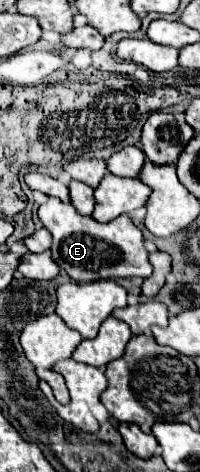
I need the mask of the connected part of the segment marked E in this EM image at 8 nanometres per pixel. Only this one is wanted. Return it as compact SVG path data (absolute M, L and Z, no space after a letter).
M48 198L46 204L40 204L38 216L46 230L52 234L52 258L72 280L94 282L132 276L148 278L152 274L148 252L142 242L142 232L126 214L114 218L112 222L100 224L90 216L80 216L74 206L60 202L58 198Z

